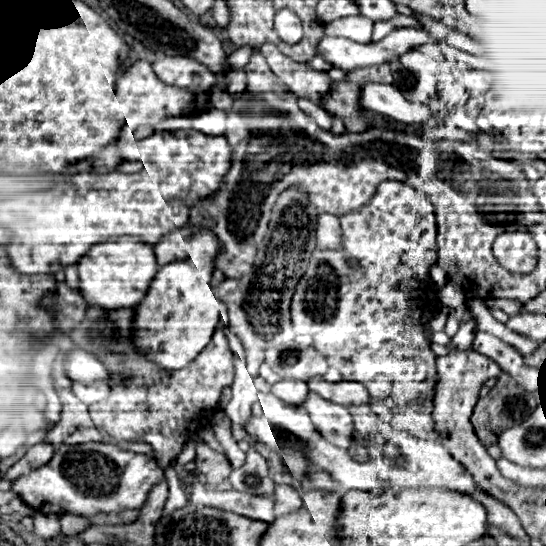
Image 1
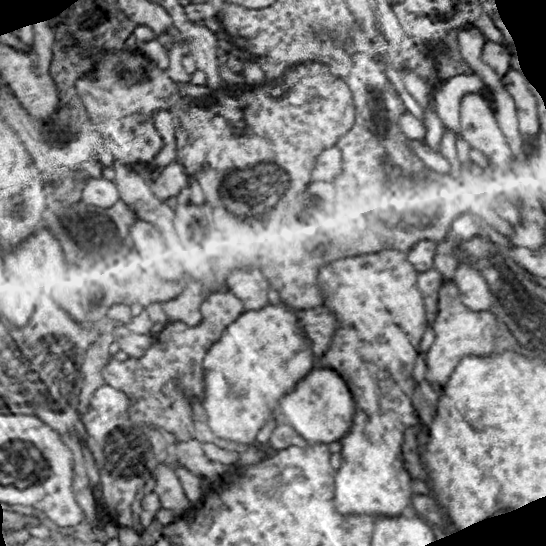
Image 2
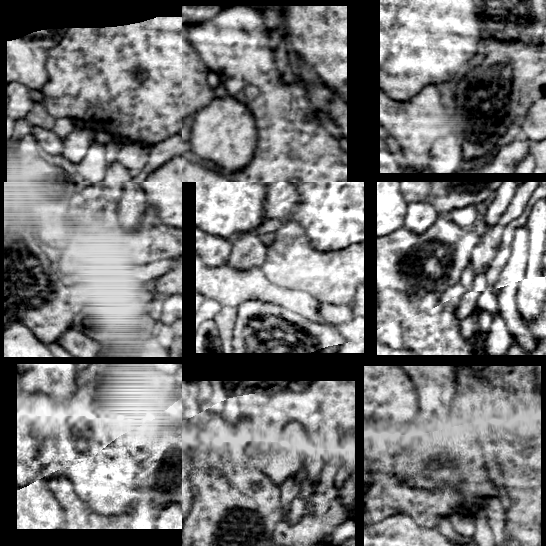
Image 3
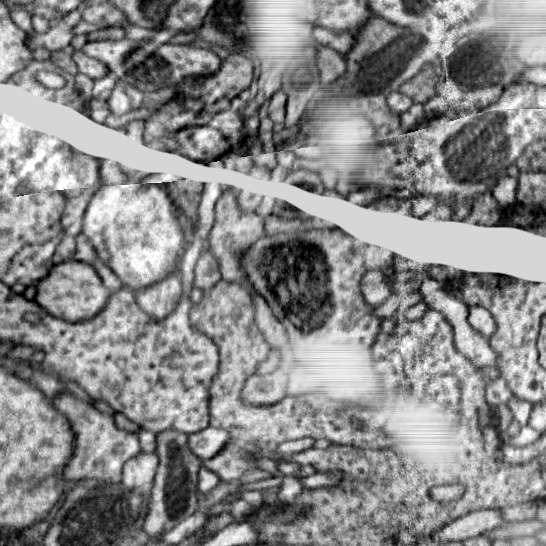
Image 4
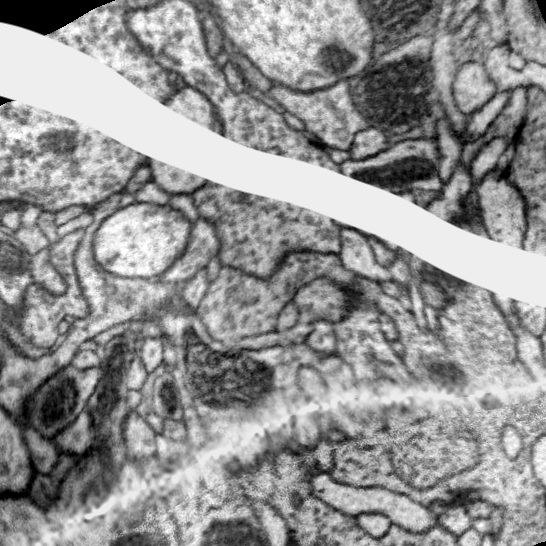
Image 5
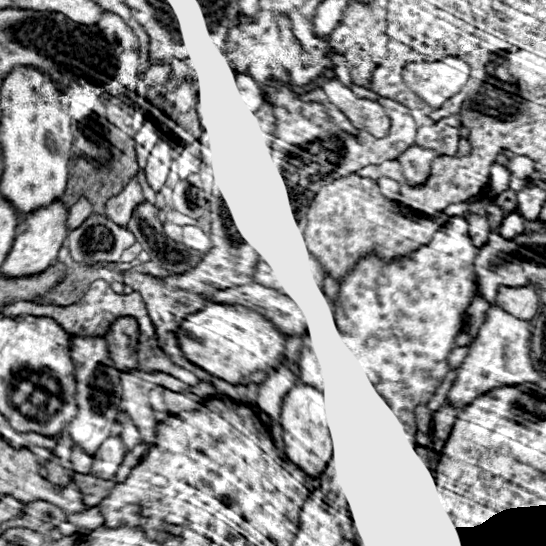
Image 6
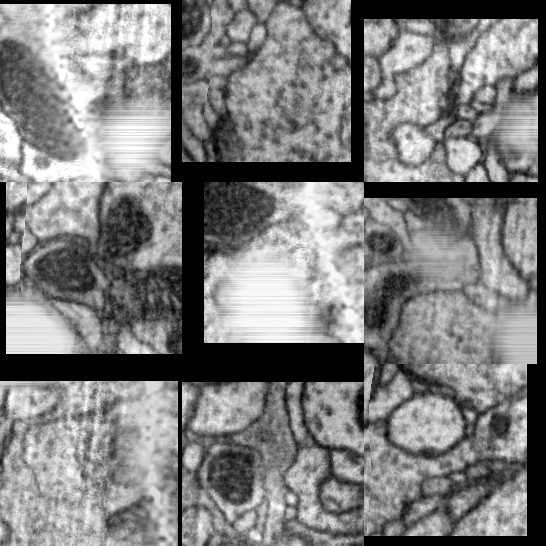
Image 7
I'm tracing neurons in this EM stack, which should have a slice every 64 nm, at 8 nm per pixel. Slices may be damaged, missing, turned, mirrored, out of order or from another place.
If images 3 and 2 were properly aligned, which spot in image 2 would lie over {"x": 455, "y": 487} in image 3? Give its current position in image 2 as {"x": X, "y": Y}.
{"x": 331, "y": 2}

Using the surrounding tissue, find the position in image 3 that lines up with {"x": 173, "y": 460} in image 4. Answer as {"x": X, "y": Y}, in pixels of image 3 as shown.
{"x": 435, "y": 186}

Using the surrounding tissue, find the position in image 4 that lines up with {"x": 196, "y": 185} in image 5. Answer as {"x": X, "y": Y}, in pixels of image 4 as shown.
{"x": 98, "y": 298}

